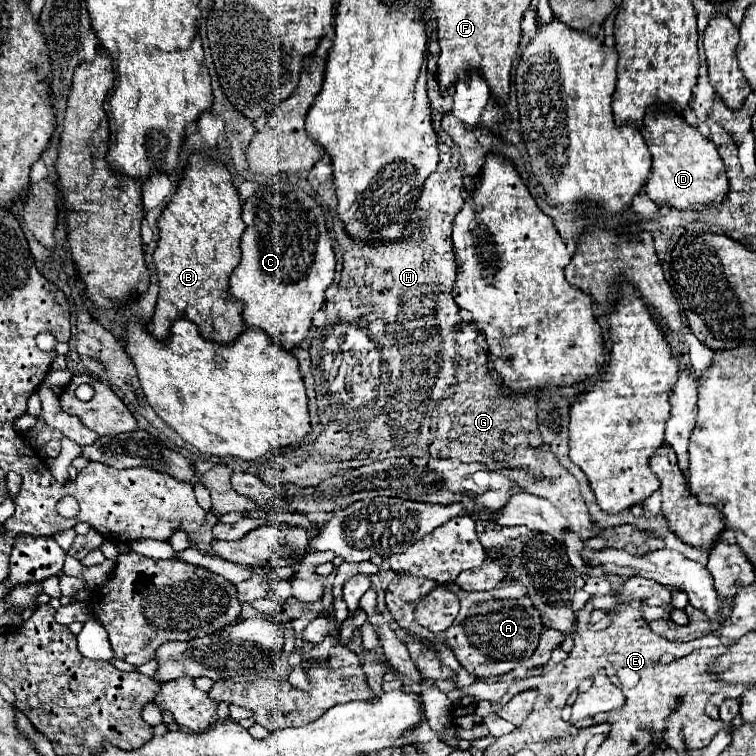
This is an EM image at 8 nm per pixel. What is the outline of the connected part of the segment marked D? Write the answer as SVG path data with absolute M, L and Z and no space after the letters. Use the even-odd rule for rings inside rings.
M648 110L640 132L644 132L644 140L652 154L652 174L644 188L652 202L676 210L702 212L726 200L728 178L718 150L696 128L688 126L682 116L674 110Z

